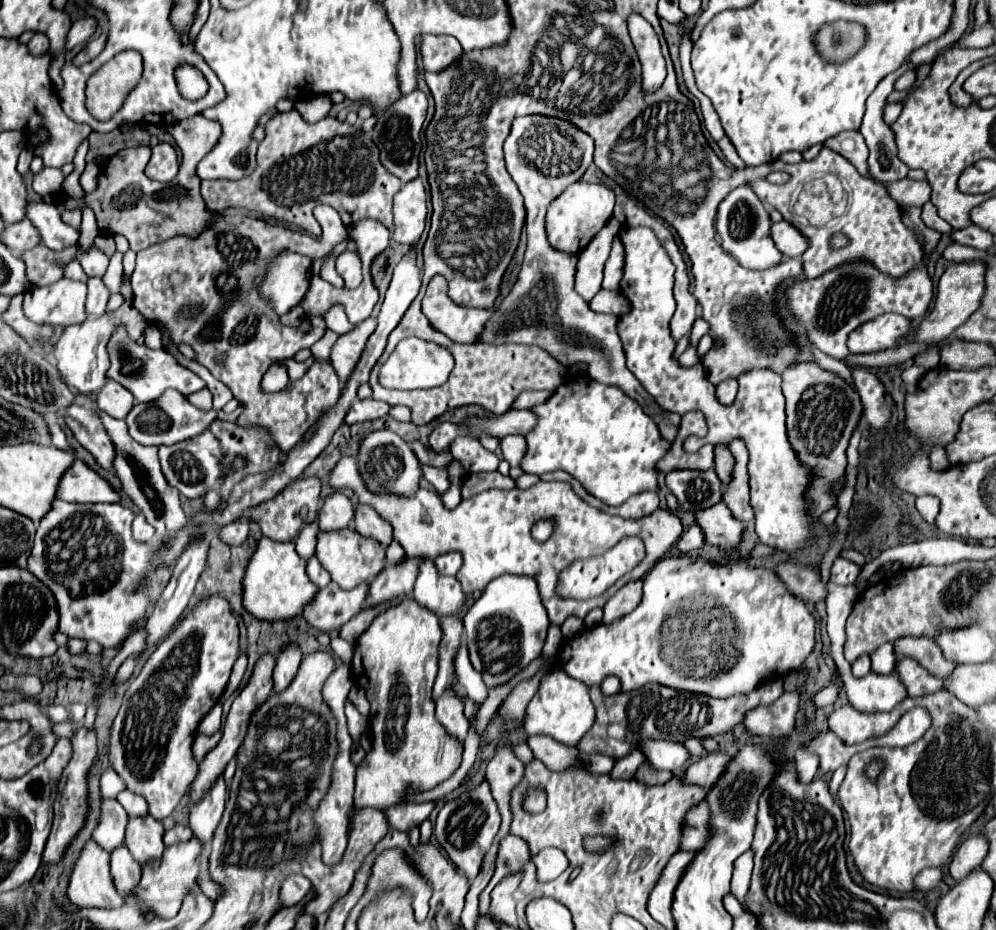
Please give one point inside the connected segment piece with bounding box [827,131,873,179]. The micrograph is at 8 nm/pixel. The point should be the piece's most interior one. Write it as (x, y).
(851, 145)

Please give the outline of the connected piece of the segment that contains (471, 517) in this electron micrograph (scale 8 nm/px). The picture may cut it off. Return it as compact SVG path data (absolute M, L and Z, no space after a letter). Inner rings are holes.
M345 455L343 459L339 459L339 463L331 469L327 483L331 489L353 489L357 493L359 503L373 507L383 519L387 519L395 529L395 539L403 545L409 557L427 555L435 559L441 553L459 551L463 555L463 567L459 569L457 579L461 583L461 589L467 595L471 595L475 589L483 591L491 579L505 573L533 577L539 585L543 605L553 625L561 625L569 615L577 615L583 619L591 609L603 607L607 599L625 583L645 577L655 563L679 541L683 533L679 517L671 511L659 513L657 509L651 515L635 519L635 521L613 517L603 511L597 511L595 507L589 507L583 499L579 499L573 493L571 485L567 483L539 481L537 485L525 491L523 489L511 489L511 491L489 489L469 499L463 499L455 509L445 509L441 495L429 489L419 489L411 497L371 493L367 485L363 483L363 477L359 475L355 457L351 455ZM547 517L553 517L555 533L545 543L537 543L531 537L531 525L537 519L547 519ZM623 535L637 535L645 543L646 555L633 571L623 575L609 591L605 591L601 597L595 597L595 599L571 601L571 599L560 599L556 595L555 587L559 571L569 566L575 559L595 557L609 551L619 539L623 539Z

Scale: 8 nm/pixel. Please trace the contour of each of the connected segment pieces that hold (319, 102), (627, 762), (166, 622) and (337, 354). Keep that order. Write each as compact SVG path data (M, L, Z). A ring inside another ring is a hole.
M315 95L305 101L295 101L295 111L299 111L303 115L303 121L315 123L329 115L331 105L333 105L333 101L327 95Z
M631 751L627 757L615 761L615 767L611 769L609 777L611 779L633 779L633 775L635 775L635 771L643 759L645 757L641 755L641 751Z
M197 537L197 539L193 539L191 543L187 543L187 547L183 549L183 553L179 555L179 559L177 559L177 563L175 563L175 567L173 567L173 577L171 577L169 585L165 587L165 591L163 591L161 597L157 599L157 605L153 607L151 615L147 617L145 629L147 629L147 633L149 633L149 639L147 639L149 645L157 643L157 641L177 623L177 619L181 617L181 613L187 609L187 603L189 603L191 595L193 595L193 589L195 589L195 585L197 585L197 579L199 579L199 575L201 575L203 569L205 569L207 553L209 553L209 541L207 541L205 537Z
M373 317L359 323L349 335L341 335L331 351L331 365L335 367L339 381L347 383L351 377L351 371L355 369L355 363L361 359L361 353L367 345L369 335L375 331L377 321Z

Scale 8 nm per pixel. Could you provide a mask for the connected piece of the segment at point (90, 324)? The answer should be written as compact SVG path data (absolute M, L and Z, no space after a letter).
M125 301L115 313L103 315L103 317L91 317L85 319L85 323L77 323L71 327L63 327L63 333L55 345L55 359L57 359L57 369L65 383L75 391L75 393L95 393L97 389L103 387L105 383L105 371L109 369L109 355L107 355L107 341L113 335L117 325L125 325L129 329L131 339L143 337L143 331L147 327L147 319L135 311L135 307Z

